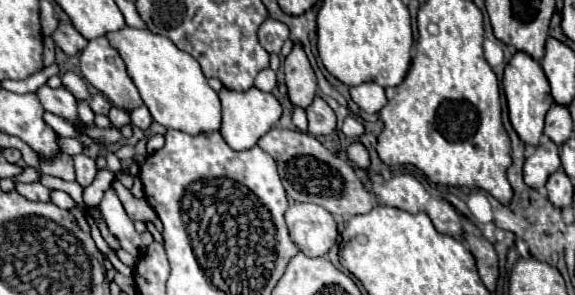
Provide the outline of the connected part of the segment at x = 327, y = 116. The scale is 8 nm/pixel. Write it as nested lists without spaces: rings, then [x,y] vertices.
[[[315,96],[315,100],[311,102],[311,106],[305,108],[305,112],[307,112],[311,134],[325,136],[335,130],[335,112],[331,110],[331,106],[323,98]]]

